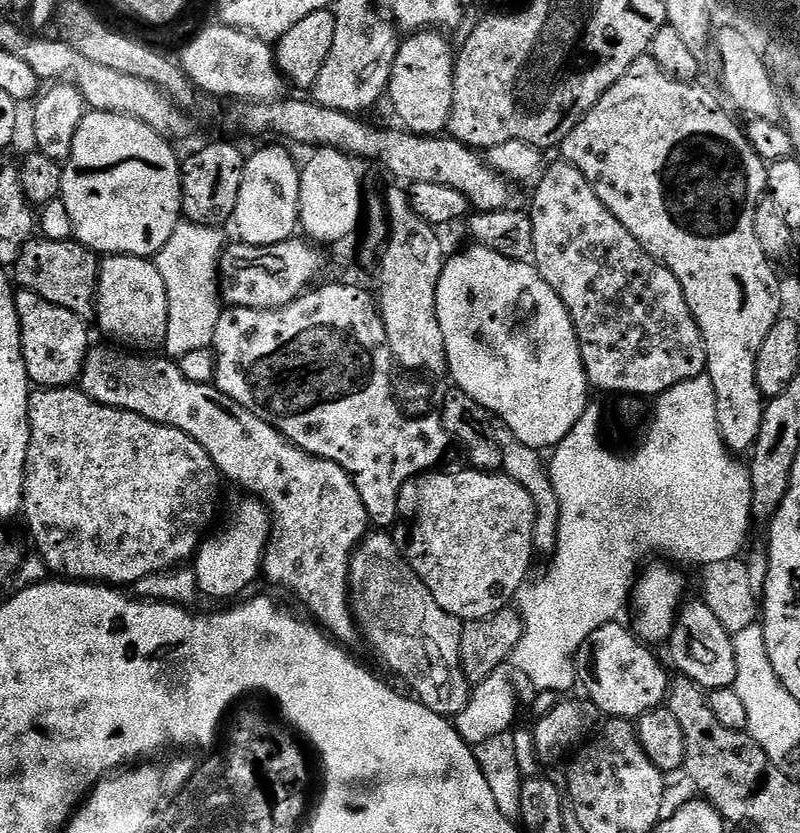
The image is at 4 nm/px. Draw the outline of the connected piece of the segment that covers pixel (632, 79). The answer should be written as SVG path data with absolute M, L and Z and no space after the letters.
M651 54L638 58L638 62L634 62L634 66L630 66L630 70L626 70L626 74L622 74L622 78L618 78L618 82L614 82L614 86L610 86L610 90L606 90L606 94L602 94L602 98L582 117L578 126L574 126L574 130L570 130L570 134L562 145L563 159L583 174L586 182L594 190L594 194L598 194L602 206L606 206L606 210L610 210L610 214L614 214L614 218L618 218L618 222L622 222L622 226L626 226L626 230L630 230L630 234L642 245L646 254L650 254L662 266L666 266L666 270L670 270L670 274L674 274L674 278L678 278L678 282L682 286L682 294L686 294L690 314L694 314L694 322L698 322L702 342L706 346L706 358L708 359L706 375L713 383L713 392L717 398L717 424L721 440L730 453L741 454L740 452L745 452L748 454L752 452L759 431L762 429L766 405L766 397L760 393L756 385L758 350L762 350L762 342L766 342L766 334L770 334L770 330L782 316L782 312L780 312L780 280L776 277L775 270L772 269L775 268L773 261L764 255L762 246L758 246L758 234L754 234L754 214L768 191L768 168L766 161L758 155L756 149L748 141L745 129L741 125L739 128L720 109L720 104L716 101L714 93L707 92L706 89L699 88L698 85L699 83L696 82L675 80L673 76L667 76Z

